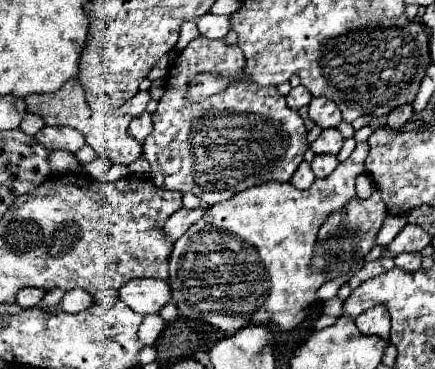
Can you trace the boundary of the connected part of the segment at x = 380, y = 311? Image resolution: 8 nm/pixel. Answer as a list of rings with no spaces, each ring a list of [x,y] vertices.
[[[375,305],[355,319],[355,325],[365,335],[389,335],[389,313],[385,305]]]

